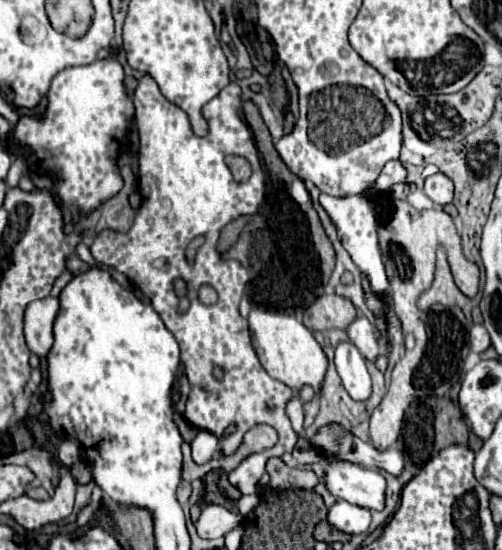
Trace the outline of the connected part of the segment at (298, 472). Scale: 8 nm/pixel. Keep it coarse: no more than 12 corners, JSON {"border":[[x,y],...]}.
{"border":[[271,458],[267,470],[271,488],[313,488],[311,470],[289,468],[281,458]]}

